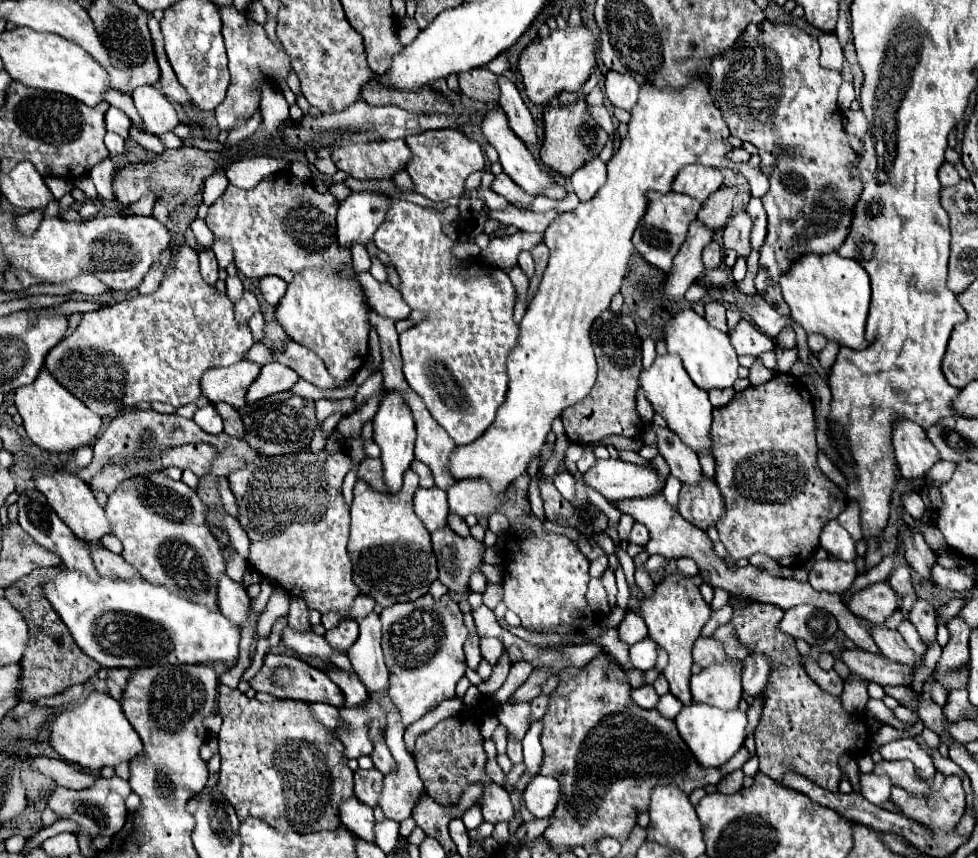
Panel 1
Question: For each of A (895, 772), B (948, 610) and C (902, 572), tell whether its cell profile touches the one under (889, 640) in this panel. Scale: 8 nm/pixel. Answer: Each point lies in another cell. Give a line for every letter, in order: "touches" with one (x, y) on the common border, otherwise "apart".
A: apart
B: apart
C: apart

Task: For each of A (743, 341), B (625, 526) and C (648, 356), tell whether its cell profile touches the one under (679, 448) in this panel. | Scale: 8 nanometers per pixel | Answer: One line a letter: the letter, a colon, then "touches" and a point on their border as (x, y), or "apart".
A: apart
B: apart
C: apart

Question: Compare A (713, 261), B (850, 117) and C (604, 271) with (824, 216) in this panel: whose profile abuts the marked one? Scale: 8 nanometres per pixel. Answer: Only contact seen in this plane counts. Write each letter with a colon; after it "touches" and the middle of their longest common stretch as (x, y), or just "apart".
A: apart
B: touches (843, 124)
C: touches (716, 104)

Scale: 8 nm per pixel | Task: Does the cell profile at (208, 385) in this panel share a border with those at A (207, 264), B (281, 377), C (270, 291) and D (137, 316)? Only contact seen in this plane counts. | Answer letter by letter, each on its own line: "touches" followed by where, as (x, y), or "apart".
A: apart
B: touches (251, 383)
C: apart
D: touches (216, 367)

